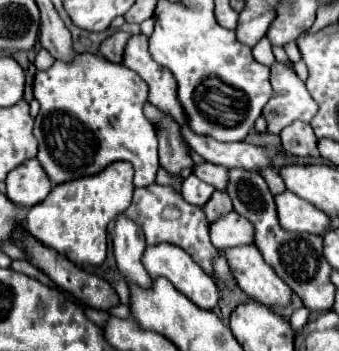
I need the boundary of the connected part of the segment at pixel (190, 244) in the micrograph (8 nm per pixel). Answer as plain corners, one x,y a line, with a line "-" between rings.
150,184
144,188
136,188
134,190
134,200
130,204
128,210
124,210
124,216
130,218
132,222
136,222
146,236
148,246
160,244
160,242
168,242
174,244
178,248
182,248
184,252
188,252
192,256
192,260
210,276
216,280
216,284
220,284
220,280
214,276
214,268
212,268
212,260
220,254
208,238
208,220
202,212
202,208
192,206
188,202
184,202
182,194
176,192
172,186
158,186
158,184

